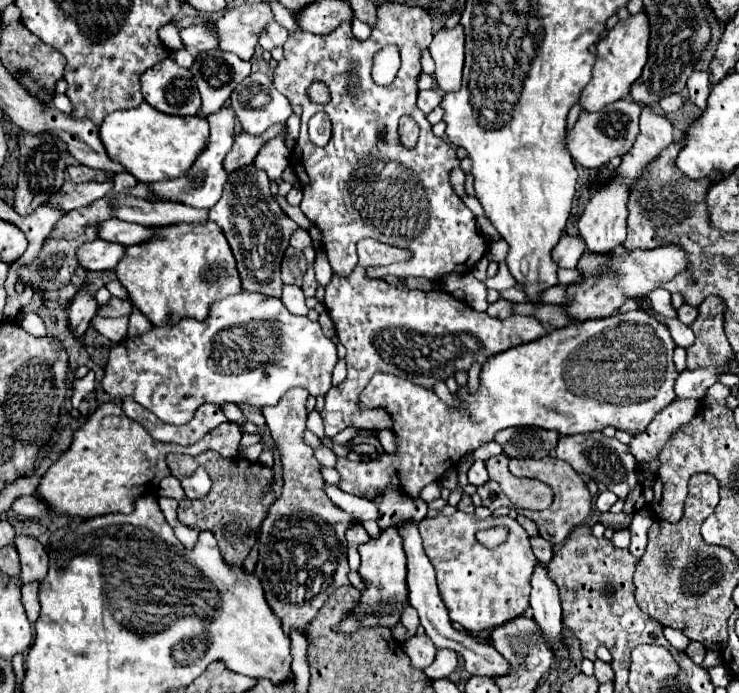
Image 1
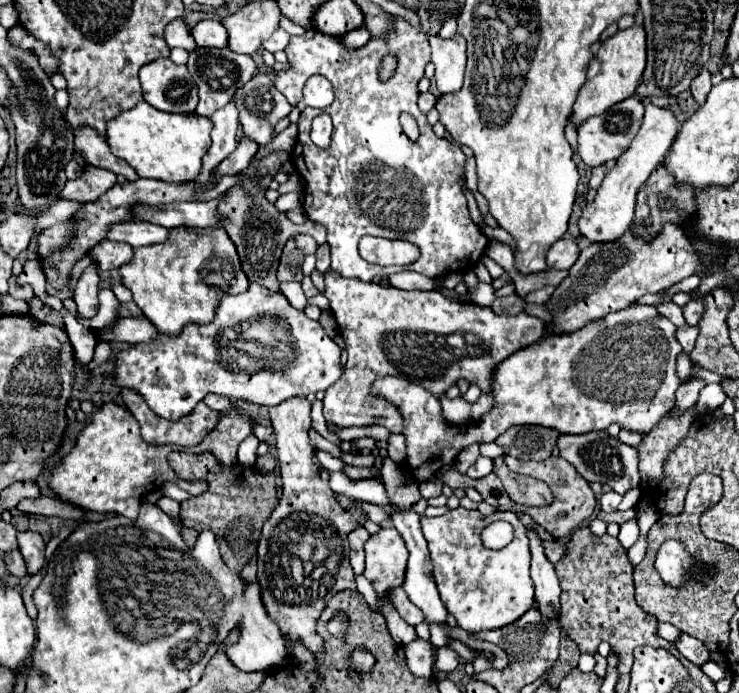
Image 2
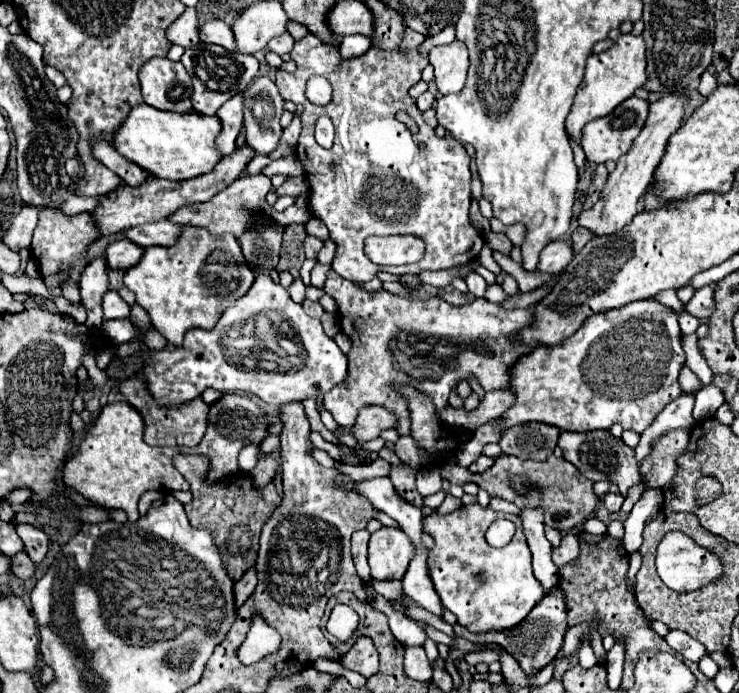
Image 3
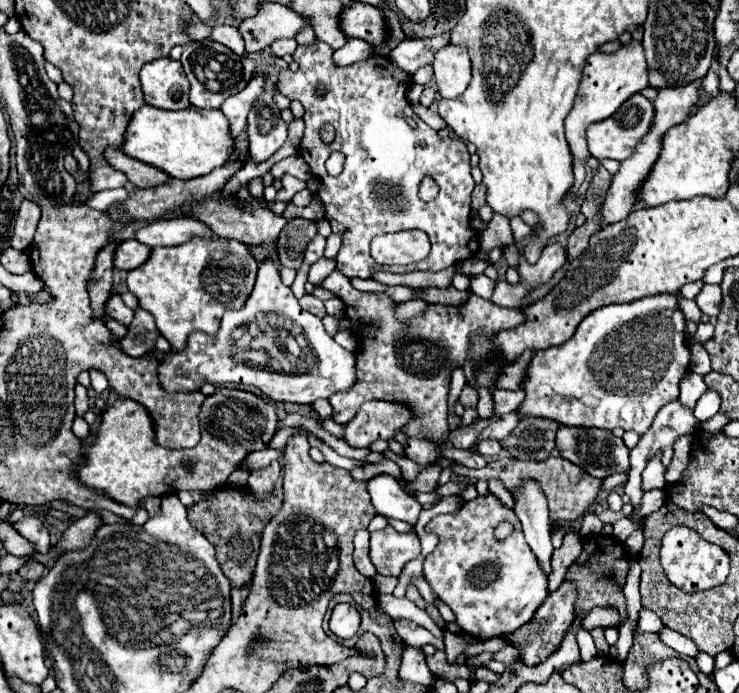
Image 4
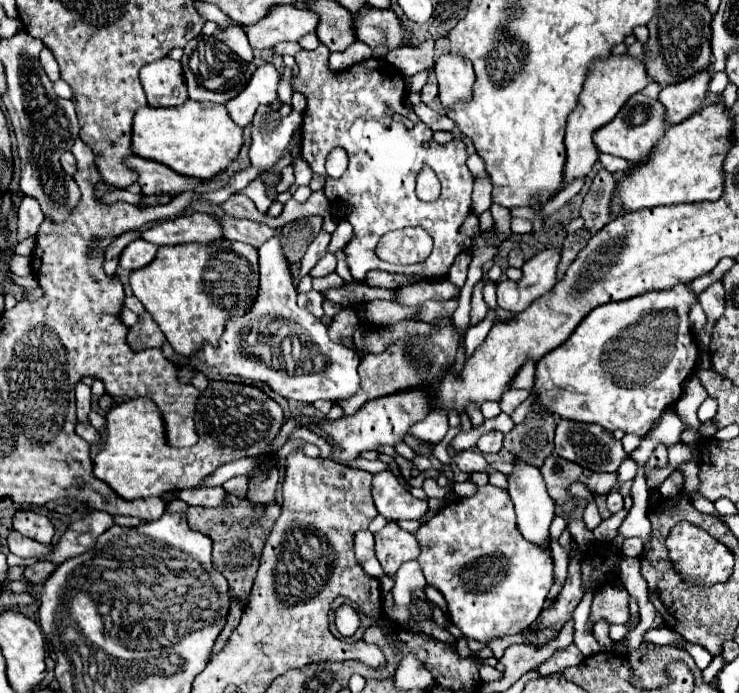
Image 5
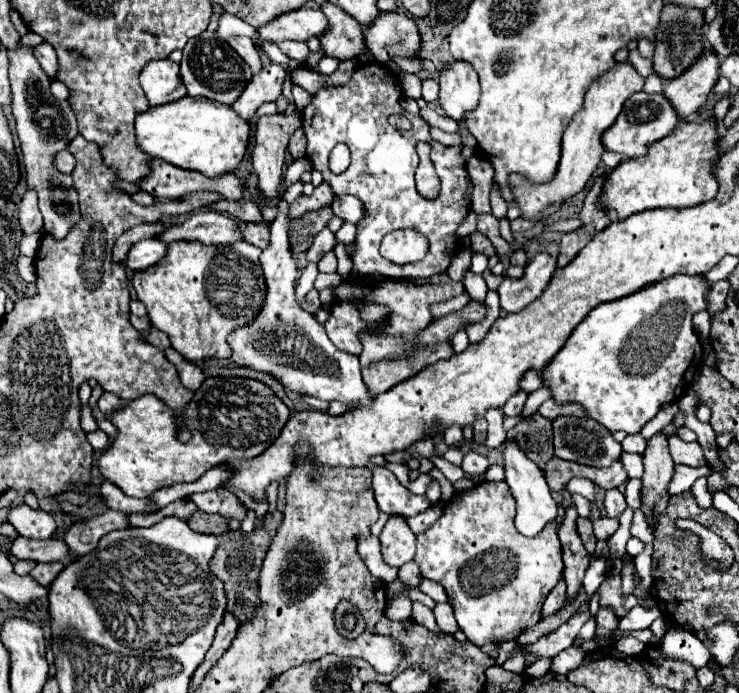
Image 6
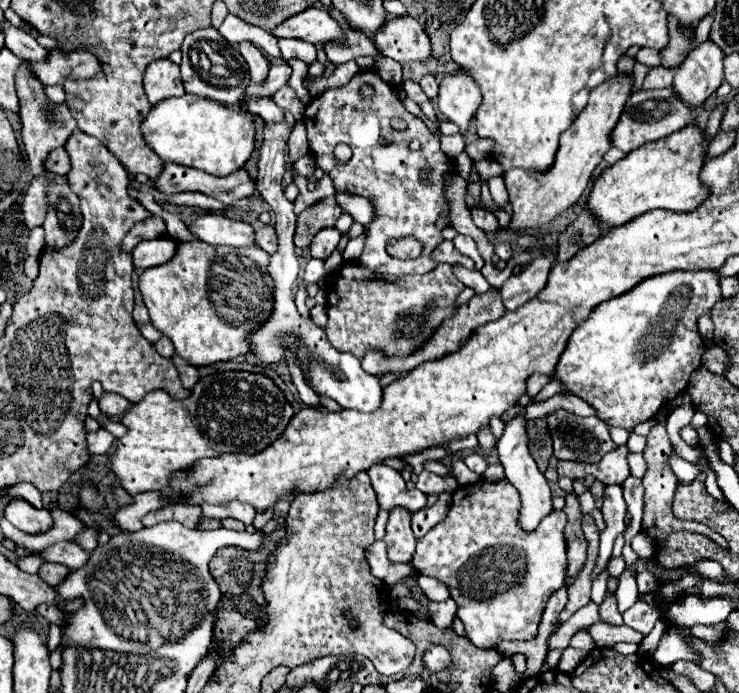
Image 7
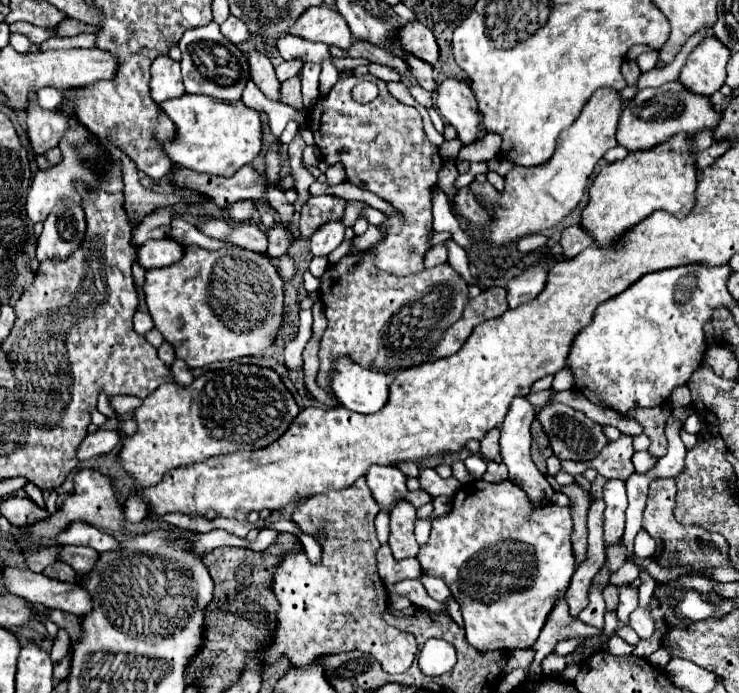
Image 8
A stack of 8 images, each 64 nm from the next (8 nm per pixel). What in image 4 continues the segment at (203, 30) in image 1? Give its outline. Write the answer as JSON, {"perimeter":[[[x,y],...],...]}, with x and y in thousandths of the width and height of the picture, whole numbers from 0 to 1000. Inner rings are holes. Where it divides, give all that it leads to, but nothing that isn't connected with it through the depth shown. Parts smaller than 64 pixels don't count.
{"perimeter":[[[292,35],[281,52],[290,61],[298,61],[303,66],[309,66],[314,75],[319,75],[322,81],[330,81],[330,63],[325,58],[325,49],[319,46],[317,38],[309,35]]]}

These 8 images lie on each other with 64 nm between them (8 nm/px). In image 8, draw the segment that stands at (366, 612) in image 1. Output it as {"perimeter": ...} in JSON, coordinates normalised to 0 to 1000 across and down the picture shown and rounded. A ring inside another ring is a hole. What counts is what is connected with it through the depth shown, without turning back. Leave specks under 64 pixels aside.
{"perimeter":[[[541,724],[528,736],[528,776],[525,785],[530,791],[530,802],[536,808],[558,805],[566,797],[566,782],[560,776],[560,750],[563,736],[552,724]]]}

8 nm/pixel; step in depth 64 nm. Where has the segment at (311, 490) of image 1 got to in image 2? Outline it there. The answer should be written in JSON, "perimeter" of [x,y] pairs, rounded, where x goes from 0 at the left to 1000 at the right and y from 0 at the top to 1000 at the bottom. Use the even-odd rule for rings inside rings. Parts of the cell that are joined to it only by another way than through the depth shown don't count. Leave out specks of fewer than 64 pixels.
{"perimeter":[[[395,571],[395,574],[384,577],[382,583],[365,589],[365,606],[368,606],[368,618],[371,618],[371,626],[373,626],[373,649],[376,649],[376,667],[379,667],[379,681],[382,681],[382,698],[384,698],[384,701],[382,701],[382,719],[379,719],[376,730],[371,733],[371,739],[365,742],[365,747],[357,753],[355,773],[352,773],[352,779],[349,779],[349,840],[352,840],[352,848],[355,848],[355,869],[357,869],[360,880],[363,880],[363,889],[373,895],[373,900],[376,900],[379,909],[382,909],[382,915],[401,915],[398,921],[390,921],[390,941],[395,938],[395,929],[398,929],[401,924],[409,924],[409,929],[411,929],[422,944],[428,944],[428,941],[433,941],[433,935],[436,935],[436,924],[433,924],[433,918],[428,915],[428,895],[433,892],[433,883],[438,880],[441,863],[447,863],[447,857],[455,857],[455,854],[460,854],[460,851],[465,851],[465,848],[482,848],[482,843],[479,843],[479,825],[476,825],[476,817],[474,817],[474,811],[471,811],[471,797],[474,797],[474,794],[471,794],[471,768],[476,768],[476,762],[490,759],[490,756],[495,753],[495,745],[493,745],[484,733],[482,733],[482,736],[463,736],[460,727],[457,727],[455,719],[452,719],[452,710],[449,710],[447,701],[444,701],[444,678],[438,678],[438,675],[433,672],[430,661],[428,661],[428,655],[425,655],[425,646],[422,646],[419,638],[417,638],[417,620],[419,620],[419,580],[417,580],[417,574],[414,574],[414,571]]]}

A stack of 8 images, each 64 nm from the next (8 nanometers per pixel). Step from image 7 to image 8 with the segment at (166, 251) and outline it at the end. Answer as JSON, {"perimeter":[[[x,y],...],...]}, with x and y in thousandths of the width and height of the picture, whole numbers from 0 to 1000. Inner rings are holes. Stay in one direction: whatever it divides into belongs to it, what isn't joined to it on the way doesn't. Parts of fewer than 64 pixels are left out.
{"perimeter":[[[233,343],[222,346],[200,346],[187,358],[187,381],[192,387],[219,387],[235,381],[235,375],[246,372],[246,352],[235,349]]]}

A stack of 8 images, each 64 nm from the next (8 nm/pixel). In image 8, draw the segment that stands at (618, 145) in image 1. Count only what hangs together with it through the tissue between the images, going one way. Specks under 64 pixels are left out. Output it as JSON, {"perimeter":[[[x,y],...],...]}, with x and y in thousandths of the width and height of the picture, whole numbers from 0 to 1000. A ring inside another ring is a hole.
{"perimeter":[[[912,115],[893,127],[871,127],[861,136],[858,144],[847,150],[836,176],[834,202],[850,219],[877,216],[885,208],[893,208],[917,190],[928,190],[934,199],[939,199],[942,190],[953,185],[969,185],[974,170],[977,167],[966,159],[958,141],[931,133],[923,121],[917,121],[917,115]]]}

